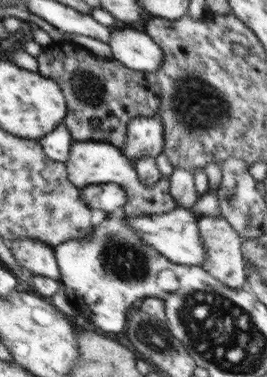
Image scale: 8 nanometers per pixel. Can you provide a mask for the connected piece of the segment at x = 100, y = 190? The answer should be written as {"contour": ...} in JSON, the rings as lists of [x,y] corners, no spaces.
{"contour":[[[90,184],[81,190],[81,197],[91,209],[101,209],[108,214],[127,202],[126,191],[116,184]]]}

